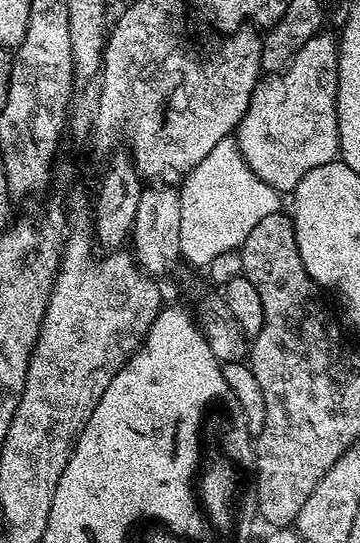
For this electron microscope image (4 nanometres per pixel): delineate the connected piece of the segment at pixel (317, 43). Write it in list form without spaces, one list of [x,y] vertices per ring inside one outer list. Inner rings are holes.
[[[319,33],[313,35],[308,42],[306,42],[300,50],[290,60],[288,66],[277,72],[270,73],[265,76],[259,82],[258,86],[254,88],[252,97],[250,98],[250,104],[248,109],[244,113],[244,117],[238,123],[236,128],[236,142],[240,153],[242,154],[242,160],[250,166],[256,173],[256,177],[260,177],[268,186],[273,187],[275,191],[279,193],[293,192],[294,186],[296,186],[301,179],[312,169],[316,169],[320,165],[325,163],[335,162],[336,156],[339,154],[338,149],[338,56],[339,56],[339,40],[334,39],[327,33]]]

